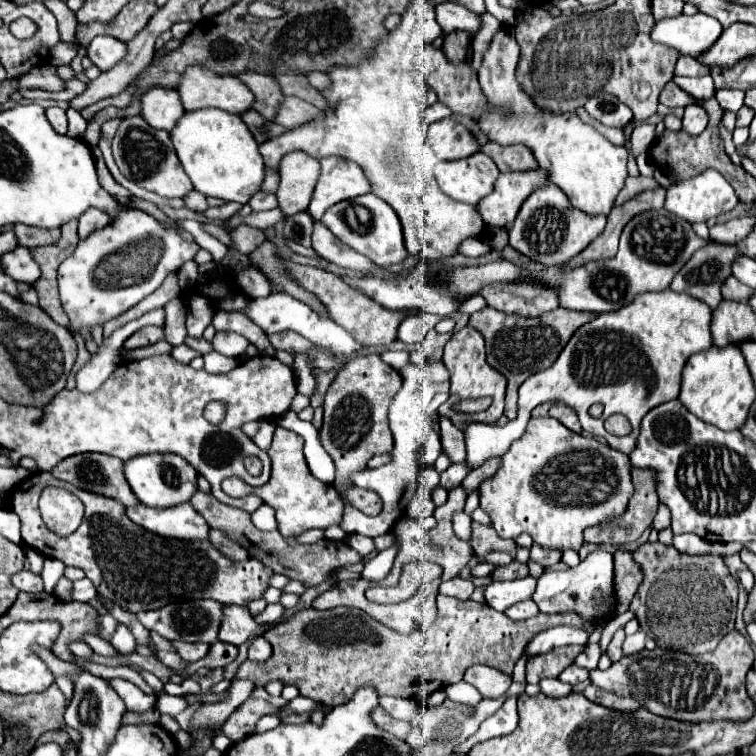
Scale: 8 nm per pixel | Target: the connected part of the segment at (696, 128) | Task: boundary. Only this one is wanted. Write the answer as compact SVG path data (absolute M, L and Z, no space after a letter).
M687 106L683 116L683 130L691 136L699 136L707 128L709 116L701 106Z

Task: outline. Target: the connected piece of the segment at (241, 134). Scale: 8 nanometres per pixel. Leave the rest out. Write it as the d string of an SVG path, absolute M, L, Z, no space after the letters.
M219 108L185 112L171 130L171 140L195 190L205 196L247 204L265 180L265 164L259 146L255 138L251 138L247 124L237 114Z

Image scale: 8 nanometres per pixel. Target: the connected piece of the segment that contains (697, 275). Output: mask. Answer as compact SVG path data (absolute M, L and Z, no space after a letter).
M711 240L707 246L699 248L691 260L683 266L683 270L679 270L679 274L673 278L671 282L671 290L675 292L685 292L693 298L699 298L703 302L707 302L711 306L711 310L715 310L719 304L721 304L721 286L725 284L725 280L731 276L731 266L733 266L733 260L739 258L741 252L737 246L733 244L721 244L721 242L715 242Z

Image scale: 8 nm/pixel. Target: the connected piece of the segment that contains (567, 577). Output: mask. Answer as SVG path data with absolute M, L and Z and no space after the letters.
M595 550L585 560L581 560L575 568L567 568L563 572L545 570L543 576L537 580L537 590L533 594L533 600L543 614L575 612L583 620L591 620L591 622L601 622L611 618L617 610L613 554L607 550Z

